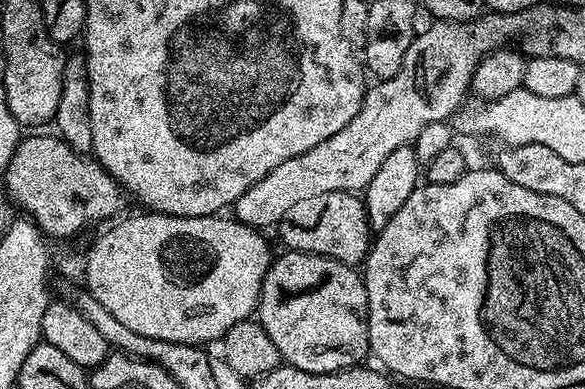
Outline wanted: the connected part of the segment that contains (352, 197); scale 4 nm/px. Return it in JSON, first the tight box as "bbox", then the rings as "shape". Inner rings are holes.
{"bbox":[277,191,373,265],"shape":[[[334,191],[333,193],[320,193],[318,197],[309,197],[300,201],[298,205],[289,208],[289,213],[277,225],[277,232],[283,238],[283,247],[293,251],[308,251],[314,255],[324,255],[342,263],[359,265],[366,260],[367,252],[371,250],[373,232],[367,224],[367,210],[362,198],[349,191]]]}

